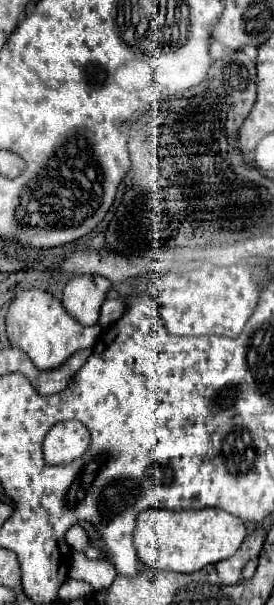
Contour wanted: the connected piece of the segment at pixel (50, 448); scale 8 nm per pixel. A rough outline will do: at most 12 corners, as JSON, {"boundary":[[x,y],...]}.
{"boundary":[[79,421],[51,427],[43,441],[49,465],[65,465],[89,447]]}

